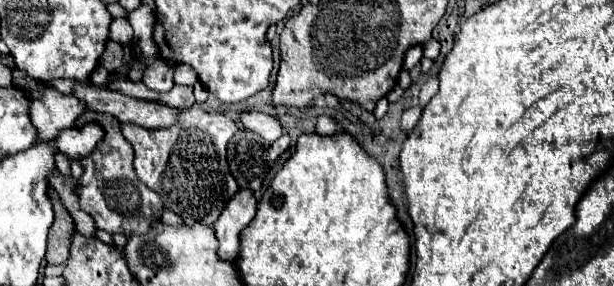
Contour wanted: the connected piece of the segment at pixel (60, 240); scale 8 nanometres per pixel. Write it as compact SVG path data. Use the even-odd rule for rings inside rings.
M53 191L49 195L51 203L53 203L53 211L55 211L55 221L49 229L49 237L47 237L47 263L51 265L59 265L65 263L69 257L69 245L71 245L71 233L75 229L71 215L67 213L67 209L61 205L59 195Z

